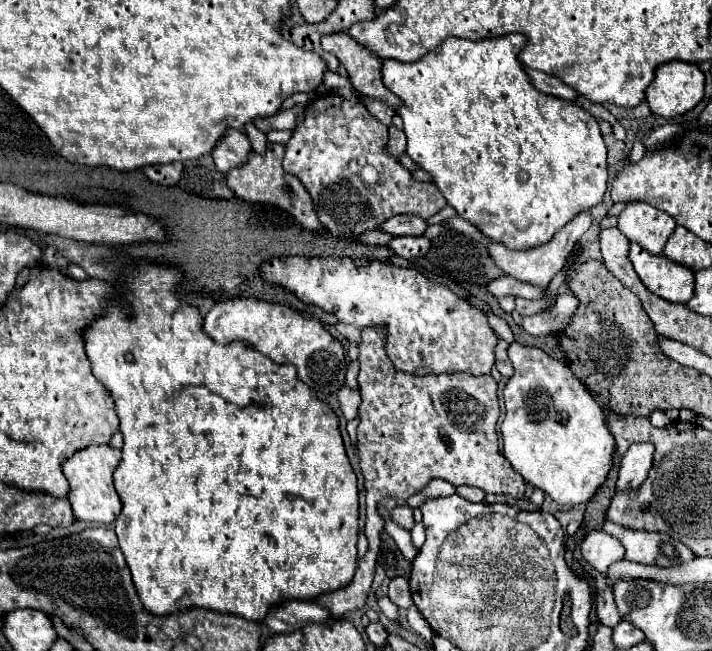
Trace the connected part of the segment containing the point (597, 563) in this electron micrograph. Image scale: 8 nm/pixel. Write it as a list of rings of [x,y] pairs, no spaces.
[[[592,530],[580,548],[584,560],[588,560],[590,566],[598,572],[606,572],[610,564],[624,558],[622,542],[616,536],[606,534],[602,530]]]

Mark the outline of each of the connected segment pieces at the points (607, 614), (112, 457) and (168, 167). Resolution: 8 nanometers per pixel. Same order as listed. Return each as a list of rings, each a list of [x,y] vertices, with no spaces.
[[[606,588],[602,590],[598,596],[596,596],[596,610],[598,610],[598,618],[604,626],[610,626],[614,628],[622,616],[616,608],[616,602],[614,602],[614,594],[612,594],[612,588]]]
[[[88,446],[80,452],[76,452],[72,458],[68,458],[62,464],[62,472],[70,484],[70,492],[68,492],[68,500],[72,504],[74,516],[82,522],[98,522],[98,524],[112,524],[120,512],[122,512],[122,504],[120,498],[114,490],[114,482],[112,482],[112,474],[116,470],[116,466],[120,464],[120,450],[110,448],[110,446]]]
[[[182,162],[148,166],[148,168],[144,168],[144,174],[148,174],[148,178],[152,178],[154,182],[174,186],[180,180],[180,174],[182,174]]]

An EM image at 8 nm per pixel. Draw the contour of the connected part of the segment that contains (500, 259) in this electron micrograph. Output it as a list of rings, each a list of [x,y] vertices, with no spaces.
[[[584,210],[572,222],[568,222],[562,230],[558,230],[554,234],[554,238],[546,244],[534,246],[530,250],[510,250],[500,242],[492,242],[492,244],[488,244],[488,252],[494,258],[494,262],[498,264],[498,268],[502,268],[506,274],[510,274],[510,276],[514,276],[522,282],[530,282],[530,284],[536,284],[536,286],[546,286],[554,278],[554,274],[566,264],[568,254],[572,252],[572,248],[580,240],[580,236],[590,228],[590,222],[592,222],[592,216],[590,216],[588,210]]]

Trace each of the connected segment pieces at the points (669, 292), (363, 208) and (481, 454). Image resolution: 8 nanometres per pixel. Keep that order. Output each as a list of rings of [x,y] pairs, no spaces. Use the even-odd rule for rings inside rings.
[[[630,242],[628,258],[644,286],[656,296],[680,304],[694,296],[694,272],[688,266],[670,262],[664,254],[648,254],[636,242]]]
[[[332,92],[316,96],[314,102],[306,106],[306,118],[300,126],[296,126],[292,138],[286,142],[284,154],[284,170],[298,176],[306,186],[314,200],[314,210],[318,214],[320,224],[334,236],[344,240],[358,240],[368,230],[378,230],[388,218],[398,214],[414,214],[420,218],[430,218],[438,214],[446,206],[446,198],[440,194],[434,182],[418,182],[412,172],[408,172],[398,160],[384,154],[384,144],[388,140],[388,128],[378,122],[364,104],[356,100],[344,100]],[[358,164],[370,164],[378,172],[378,180],[374,184],[366,184],[358,174]]]
[[[370,326],[364,328],[360,334],[360,396],[362,404],[358,410],[360,426],[358,426],[358,462],[364,474],[366,484],[366,538],[368,538],[368,552],[360,560],[358,570],[354,574],[354,580],[340,590],[328,592],[318,596],[314,602],[330,612],[332,618],[340,618],[344,612],[358,610],[364,606],[372,578],[374,578],[374,566],[380,550],[380,532],[384,530],[384,518],[378,514],[378,502],[382,498],[400,498],[406,500],[414,496],[418,490],[422,490],[428,480],[442,478],[448,480],[454,486],[476,486],[484,490],[486,494],[510,494],[520,498],[524,494],[524,478],[516,474],[506,458],[502,458],[498,450],[498,434],[496,434],[496,422],[500,416],[498,406],[498,384],[492,378],[492,374],[472,376],[464,372],[452,372],[452,374],[432,374],[432,376],[416,376],[406,374],[394,368],[394,364],[388,360],[386,354],[386,336],[384,326]]]

